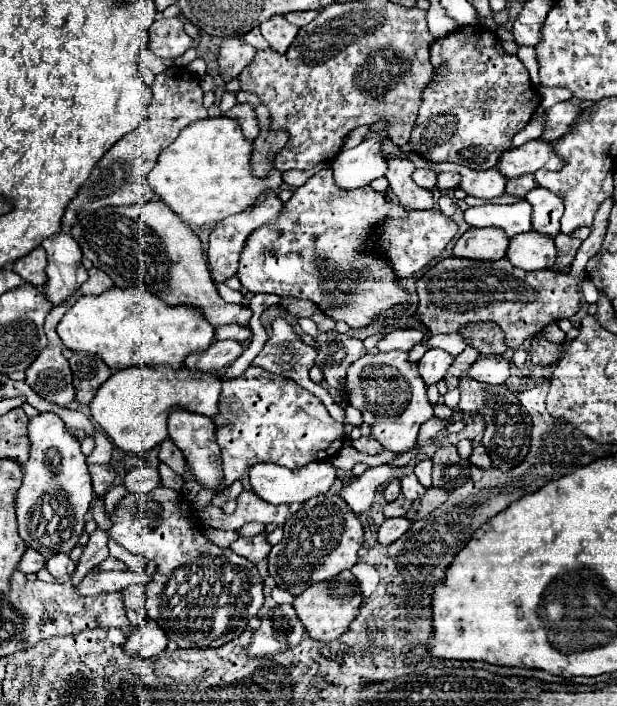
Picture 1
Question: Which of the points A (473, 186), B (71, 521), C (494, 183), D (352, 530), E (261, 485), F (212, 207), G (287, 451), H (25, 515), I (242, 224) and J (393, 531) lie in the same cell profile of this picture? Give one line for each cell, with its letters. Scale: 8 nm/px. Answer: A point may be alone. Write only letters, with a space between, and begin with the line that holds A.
A C
B H
D
E
F
G
I
J

